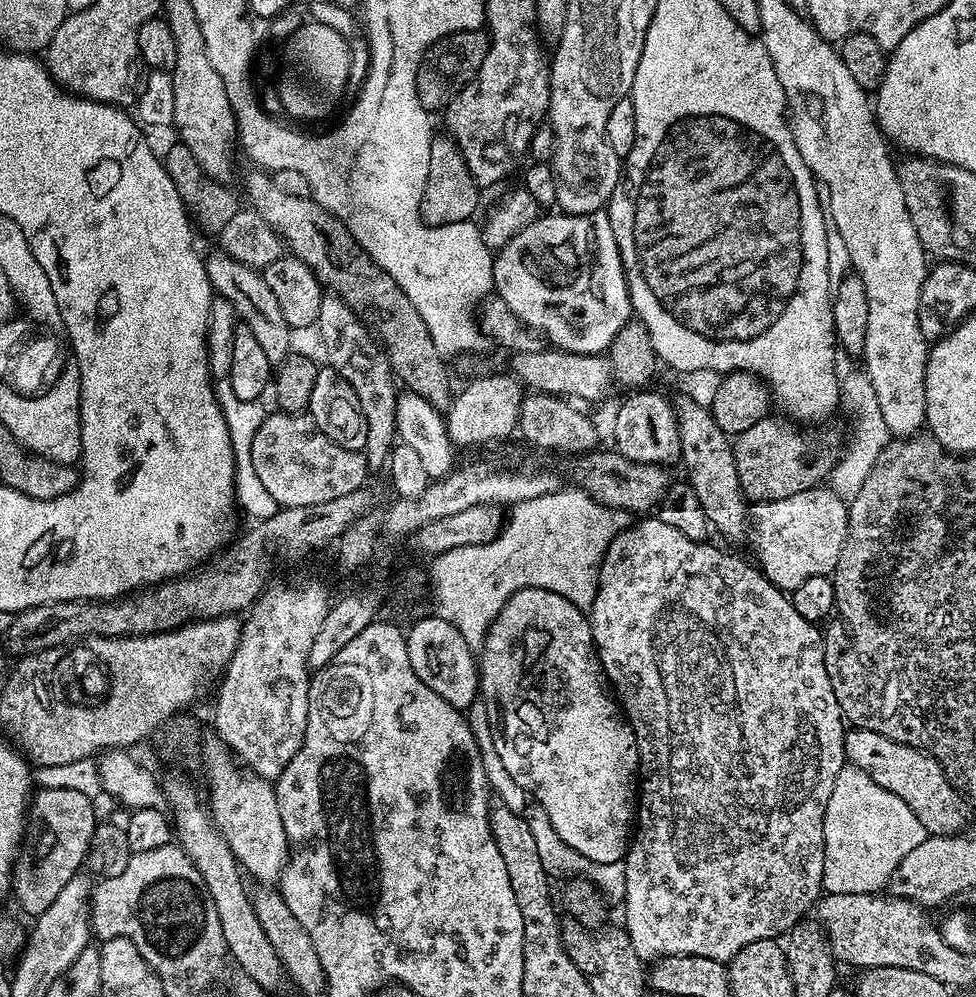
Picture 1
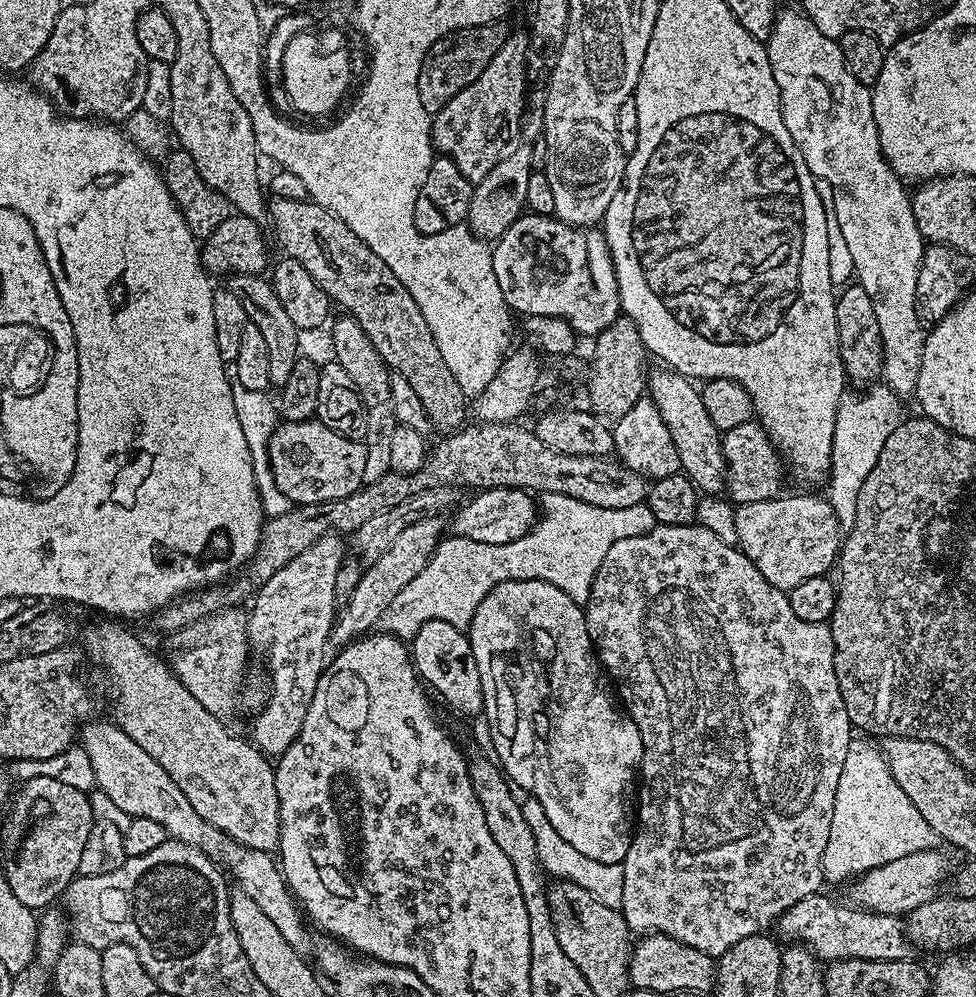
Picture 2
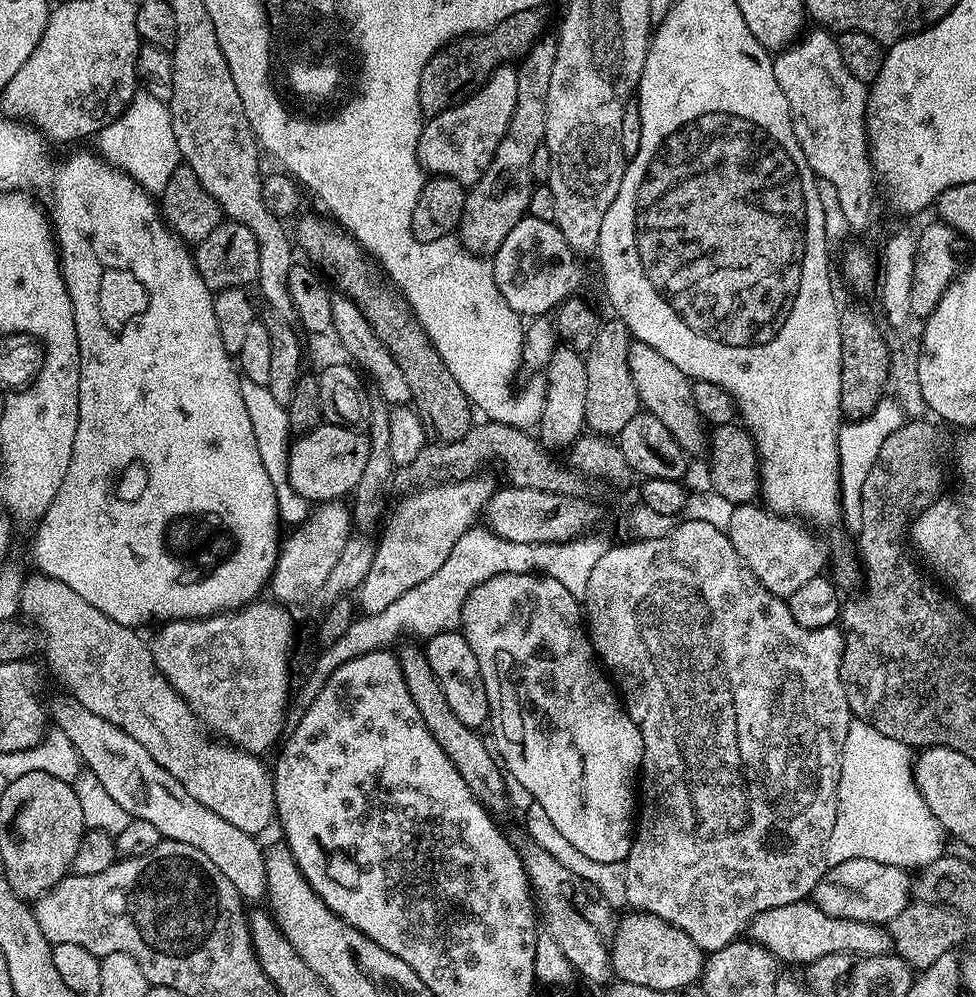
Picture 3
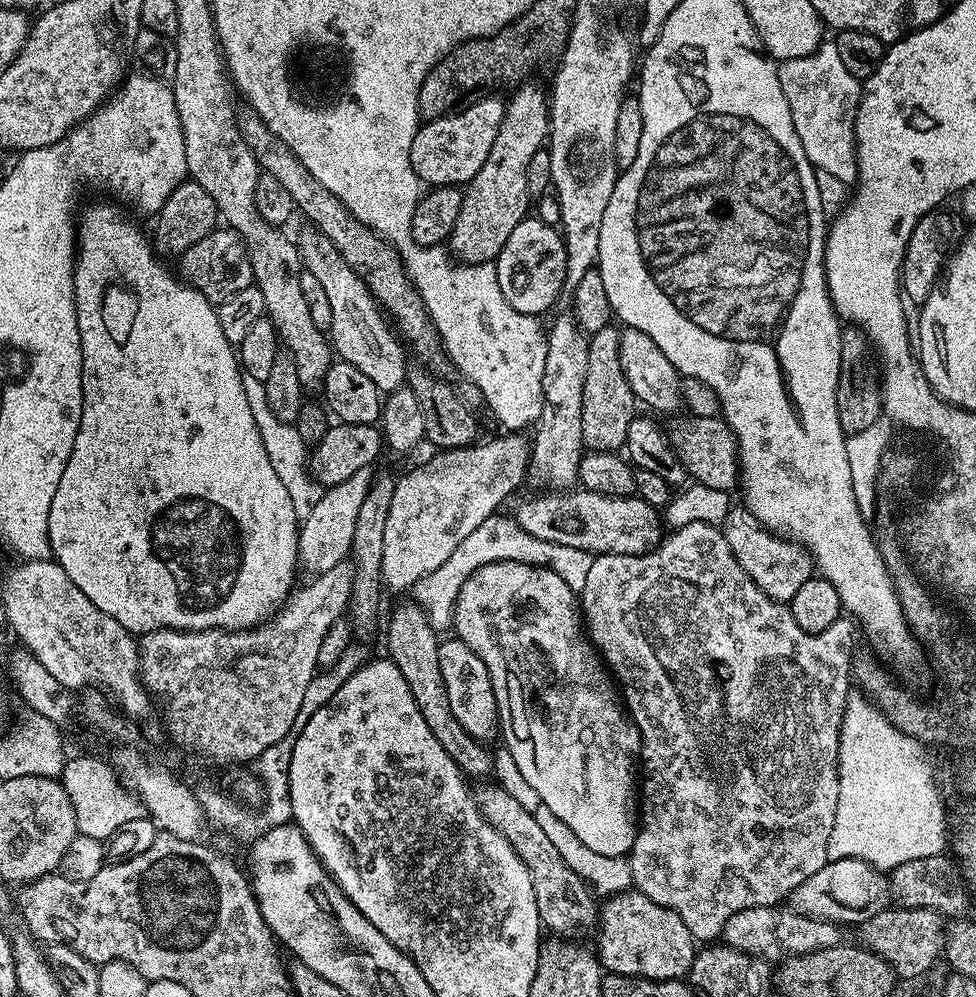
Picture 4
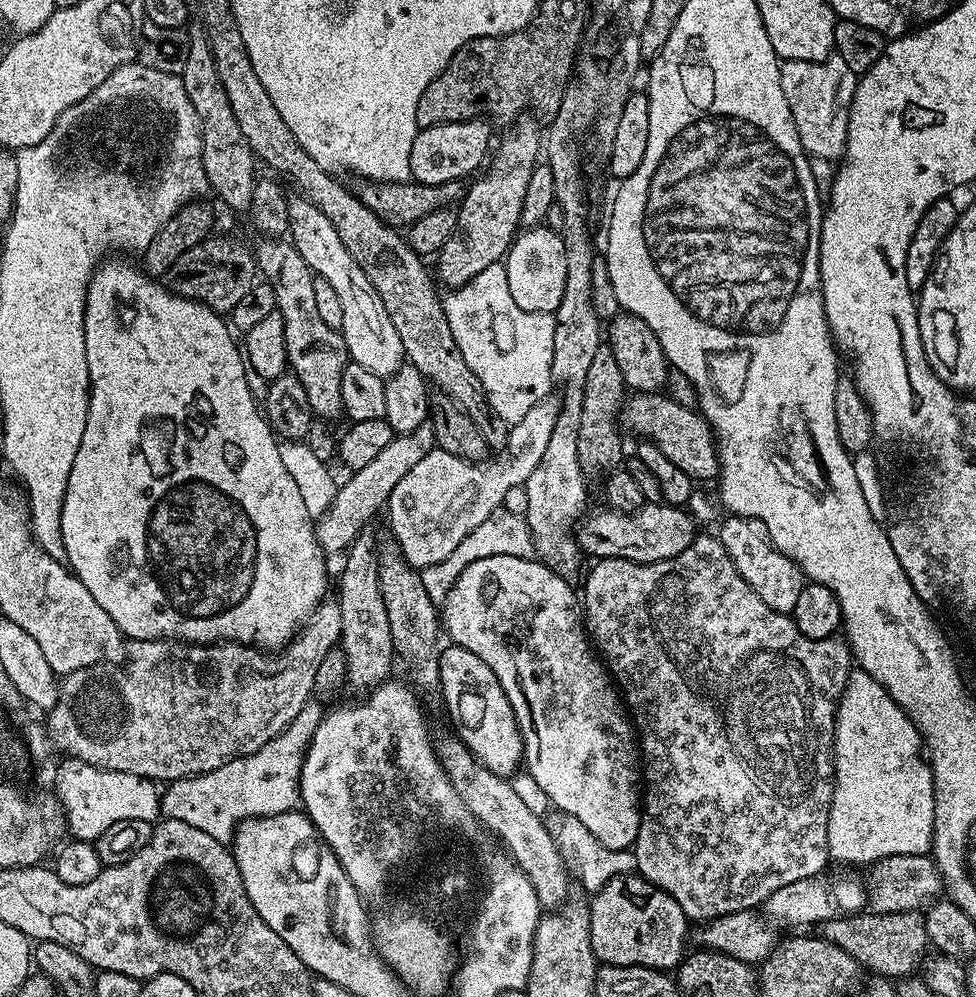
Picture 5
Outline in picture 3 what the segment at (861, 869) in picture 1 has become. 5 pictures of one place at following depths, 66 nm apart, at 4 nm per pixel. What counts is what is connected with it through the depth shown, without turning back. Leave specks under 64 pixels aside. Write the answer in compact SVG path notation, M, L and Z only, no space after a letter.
M853 719L846 734L846 746L842 746L836 817L834 830L830 830L827 863L834 865L850 862L852 858L870 858L874 862L886 862L890 866L919 870L945 855L944 840L946 841L944 827L938 822L938 818L934 818L934 814L930 814L930 806L926 806L926 798L922 798L916 785L913 749L900 740L886 738L882 730L874 730L874 726L870 726L865 720Z

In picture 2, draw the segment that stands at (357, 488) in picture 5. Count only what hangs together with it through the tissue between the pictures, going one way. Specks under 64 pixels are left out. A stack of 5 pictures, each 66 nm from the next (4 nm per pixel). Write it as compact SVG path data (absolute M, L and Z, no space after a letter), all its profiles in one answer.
M336 534L318 538L314 546L298 554L298 558L290 558L290 562L286 562L278 574L273 574L250 604L248 642L253 649L265 648L268 651L268 676L272 679L268 705L257 714L250 740L257 750L269 758L278 758L292 745L294 738L298 738L298 730L302 730L302 722L306 722L306 710L310 710L310 702L314 702L314 690L318 690L320 675L326 667L324 651L330 648L332 624L338 611L334 602L334 582L338 579L338 566L342 566L346 559L344 544L340 540L343 539Z

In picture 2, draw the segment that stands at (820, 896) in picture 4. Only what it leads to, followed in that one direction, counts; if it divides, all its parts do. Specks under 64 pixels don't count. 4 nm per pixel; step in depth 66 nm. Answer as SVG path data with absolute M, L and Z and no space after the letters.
M929 850L918 854L906 854L906 858L894 858L894 862L886 862L882 866L874 866L863 876L853 879L847 885L847 899L855 907L864 908L867 912L890 914L901 918L918 910L926 902L930 902L941 891L940 883L949 875L948 864L940 850Z

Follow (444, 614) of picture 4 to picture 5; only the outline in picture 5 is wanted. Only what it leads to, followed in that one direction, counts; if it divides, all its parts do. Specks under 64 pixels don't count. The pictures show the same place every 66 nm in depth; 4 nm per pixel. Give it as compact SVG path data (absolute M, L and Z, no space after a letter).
M500 507L494 514L490 514L490 518L486 518L486 522L474 526L474 530L470 530L470 534L466 534L466 538L458 542L454 554L449 554L447 558L442 558L442 562L423 569L420 577L426 586L426 594L430 594L430 598L436 605L443 605L454 582L458 582L458 574L462 574L462 570L470 566L470 562L478 562L478 558L494 558L494 554L510 554L510 558L526 558L527 560L537 555L531 530L528 529L525 517L519 511L518 513L507 512L507 507Z

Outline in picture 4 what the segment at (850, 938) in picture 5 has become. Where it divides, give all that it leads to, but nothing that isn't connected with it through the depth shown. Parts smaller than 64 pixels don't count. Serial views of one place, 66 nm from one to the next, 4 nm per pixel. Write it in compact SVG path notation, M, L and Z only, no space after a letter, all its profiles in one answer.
M889 906L858 926L859 943L892 965L901 981L924 976L945 955L946 920L929 908Z

